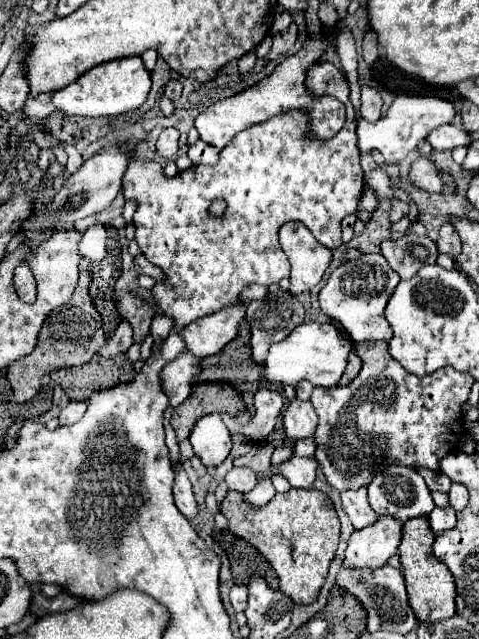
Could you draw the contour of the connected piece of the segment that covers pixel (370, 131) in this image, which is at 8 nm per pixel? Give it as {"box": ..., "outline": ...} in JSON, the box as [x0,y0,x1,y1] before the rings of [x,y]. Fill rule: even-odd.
{"box":[357,95,455,163],"outline":[[[399,95],[395,97],[387,115],[381,117],[377,123],[367,123],[363,119],[359,121],[357,125],[359,149],[361,153],[371,153],[373,149],[379,149],[387,163],[399,163],[403,157],[407,157],[409,151],[417,147],[419,141],[427,137],[431,129],[451,123],[453,119],[455,119],[455,107],[451,101],[439,97],[423,97],[423,95]]]}

